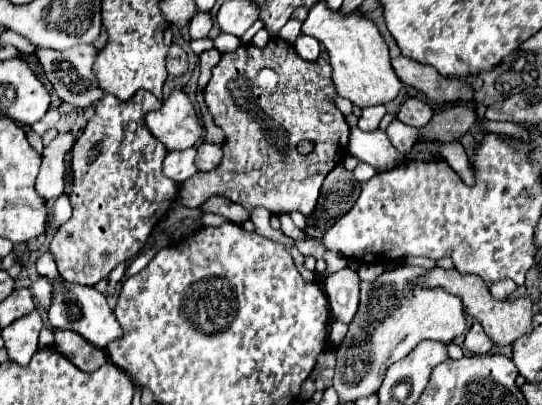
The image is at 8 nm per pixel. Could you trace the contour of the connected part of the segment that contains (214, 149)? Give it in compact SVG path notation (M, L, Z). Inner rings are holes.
M203 142L197 148L195 166L199 170L213 170L219 162L221 162L221 146L219 144L207 144L207 142Z

